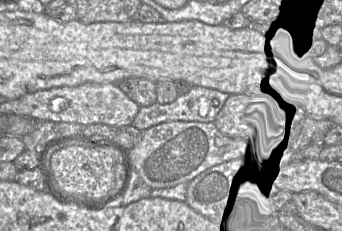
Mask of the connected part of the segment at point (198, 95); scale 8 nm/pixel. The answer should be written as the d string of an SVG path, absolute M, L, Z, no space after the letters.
M193 87L170 104L154 104L141 107L133 126L145 131L153 126L173 122L216 123L229 95L221 92Z

